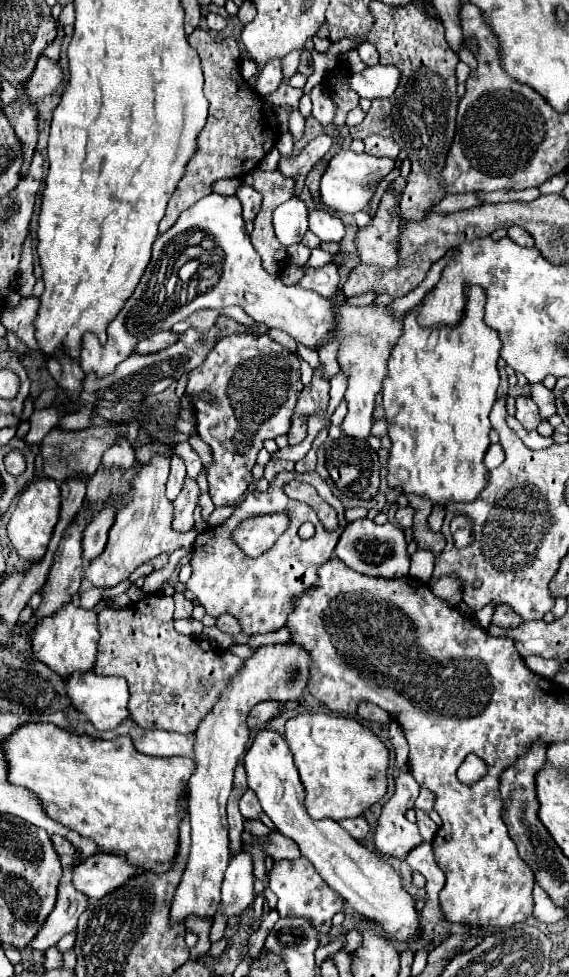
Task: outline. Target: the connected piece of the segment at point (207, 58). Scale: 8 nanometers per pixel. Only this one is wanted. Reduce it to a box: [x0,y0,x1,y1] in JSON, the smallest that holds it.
[160,27,280,233]

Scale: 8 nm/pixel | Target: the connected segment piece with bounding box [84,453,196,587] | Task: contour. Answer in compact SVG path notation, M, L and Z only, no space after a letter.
M154 453L148 463L140 463L140 469L130 481L130 491L124 495L124 507L116 515L116 523L108 533L104 551L90 561L84 579L94 587L114 587L126 581L130 573L142 563L152 561L160 553L172 553L176 549L192 549L196 533L176 533L172 529L172 503L164 495L164 485L170 471L172 453Z

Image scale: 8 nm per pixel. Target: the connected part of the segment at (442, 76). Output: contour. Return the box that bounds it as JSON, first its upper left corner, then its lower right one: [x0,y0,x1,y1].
[350,1,458,223]

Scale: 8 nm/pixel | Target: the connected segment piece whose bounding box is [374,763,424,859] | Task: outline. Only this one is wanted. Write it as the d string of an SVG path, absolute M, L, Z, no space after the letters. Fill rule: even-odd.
M406 763L402 769L400 769L400 775L396 777L396 791L394 795L390 797L390 801L382 807L382 815L378 819L378 827L374 831L374 847L384 853L384 855L390 855L390 857L398 857L398 859L404 859L414 847L422 845L424 839L418 831L418 825L416 823L410 823L406 821L406 811L414 807L414 801L418 797L418 791L420 791L420 785L416 783L416 779L412 777L410 773L410 763Z

